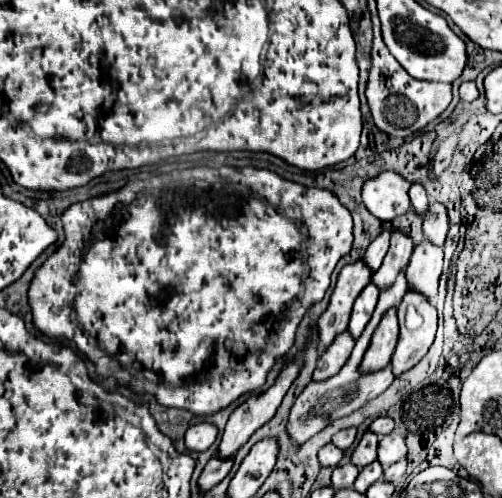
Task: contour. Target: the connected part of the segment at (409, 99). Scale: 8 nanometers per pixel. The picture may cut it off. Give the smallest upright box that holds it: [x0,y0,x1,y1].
[366,19,452,137]

